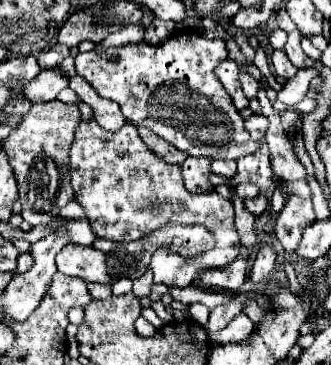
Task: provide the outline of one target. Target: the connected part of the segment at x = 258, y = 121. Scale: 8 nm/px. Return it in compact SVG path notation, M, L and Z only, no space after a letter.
M252 116L250 118L250 126L246 126L246 130L250 132L250 136L254 138L254 140L262 140L264 136L266 136L266 130L268 130L268 122L264 120L266 116Z

